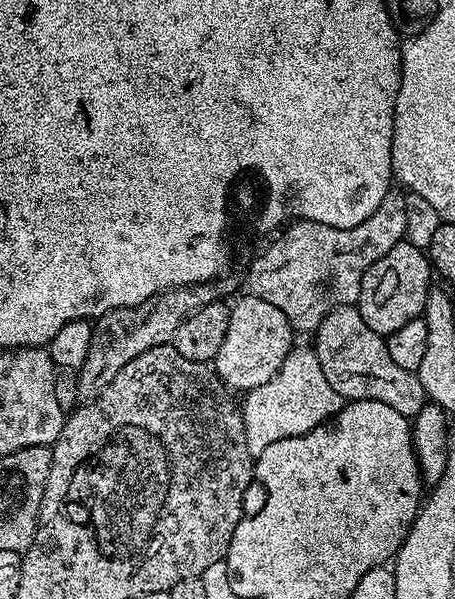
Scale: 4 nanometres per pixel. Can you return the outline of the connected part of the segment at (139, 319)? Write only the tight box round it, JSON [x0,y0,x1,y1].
[78,274,234,402]

